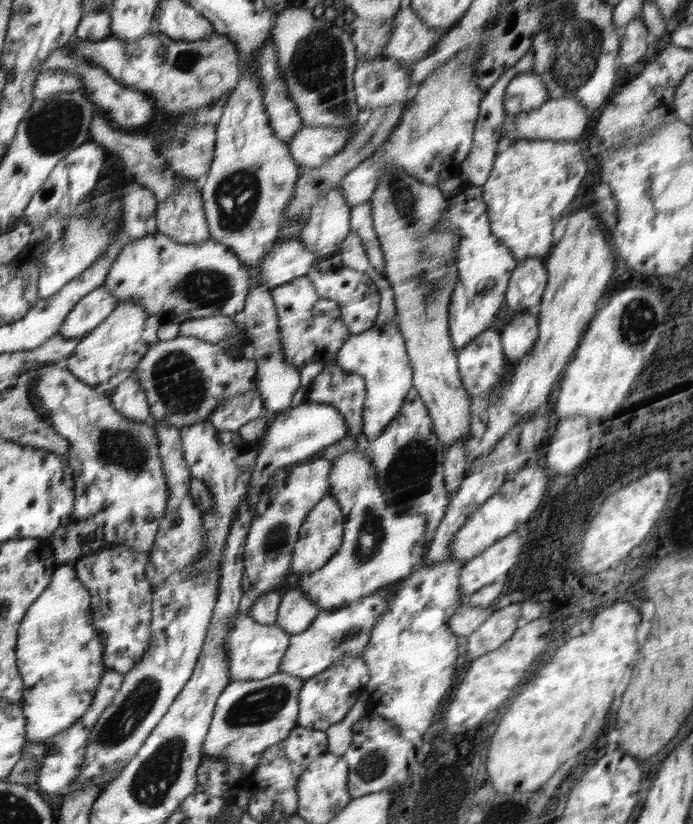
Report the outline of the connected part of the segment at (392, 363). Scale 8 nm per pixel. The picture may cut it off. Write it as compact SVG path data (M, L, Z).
M397 321L384 327L370 329L350 336L335 356L335 364L348 373L356 373L368 380L368 412L363 412L363 434L369 441L383 432L396 419L408 392L414 387L414 368L410 363L407 343Z

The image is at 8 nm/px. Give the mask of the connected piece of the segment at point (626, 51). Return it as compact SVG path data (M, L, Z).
M640 17L626 24L620 40L621 66L627 67L645 58L648 50L648 34L648 29Z

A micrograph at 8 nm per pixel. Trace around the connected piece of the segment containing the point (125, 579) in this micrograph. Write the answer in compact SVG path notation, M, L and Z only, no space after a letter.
M117 543L84 555L74 563L79 579L84 580L83 585L90 593L90 612L104 649L103 663L107 669L123 674L129 674L152 646L150 616L154 616L154 606L144 602L144 598L150 598L150 582L144 578L149 560L148 551L138 552Z

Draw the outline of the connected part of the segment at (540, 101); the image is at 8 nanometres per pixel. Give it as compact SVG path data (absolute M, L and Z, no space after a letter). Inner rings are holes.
M523 73L512 79L503 96L503 109L507 114L530 112L540 108L550 98L547 85L536 73Z

